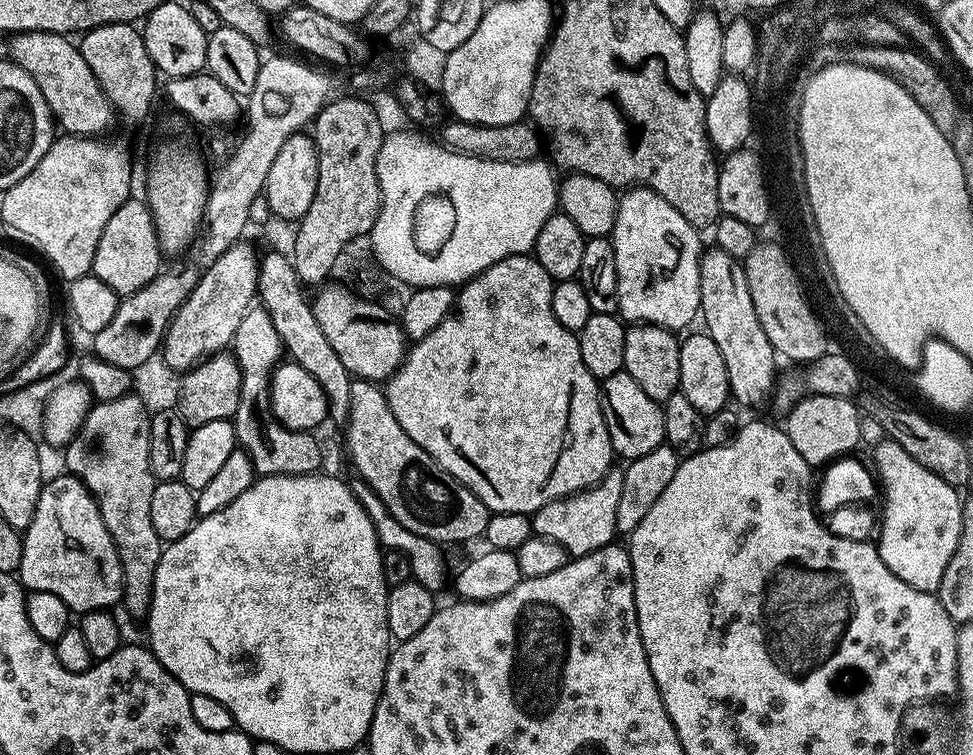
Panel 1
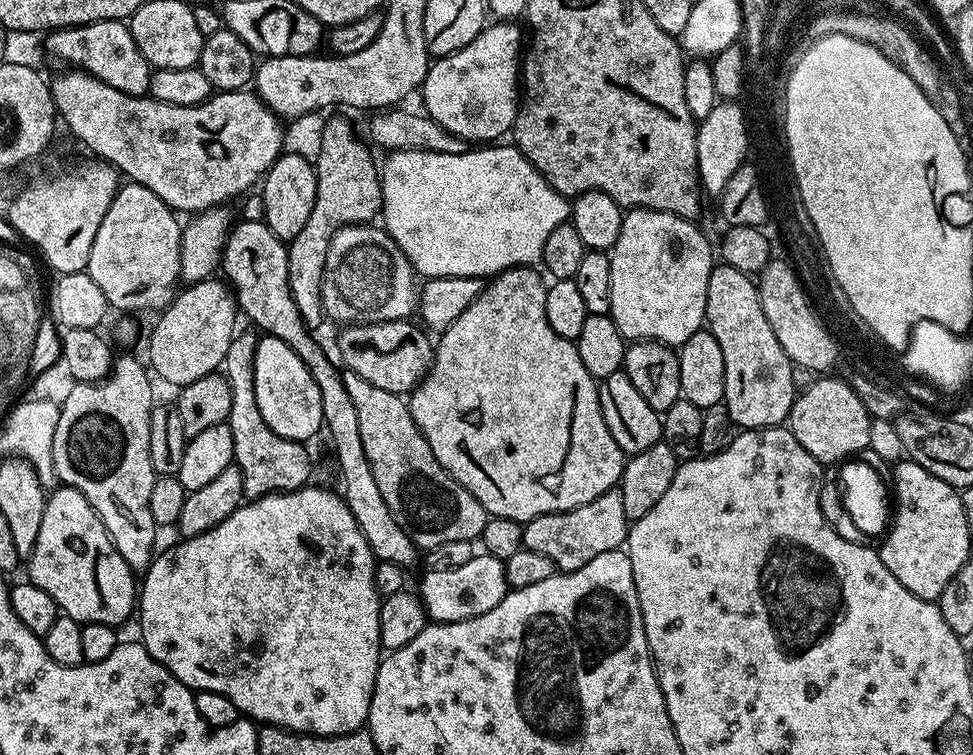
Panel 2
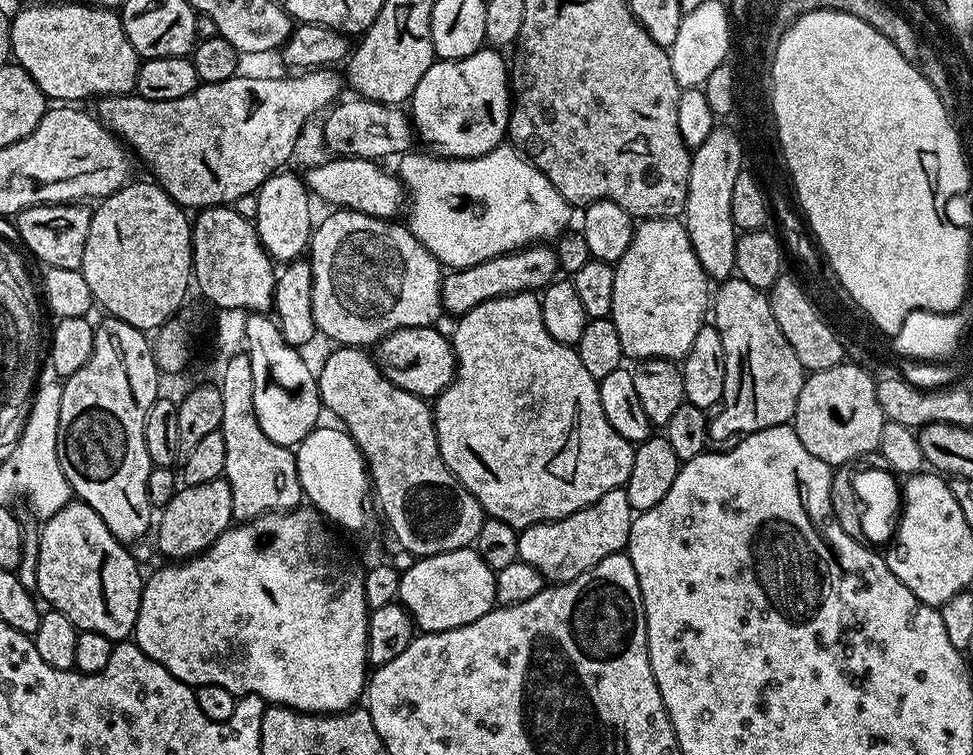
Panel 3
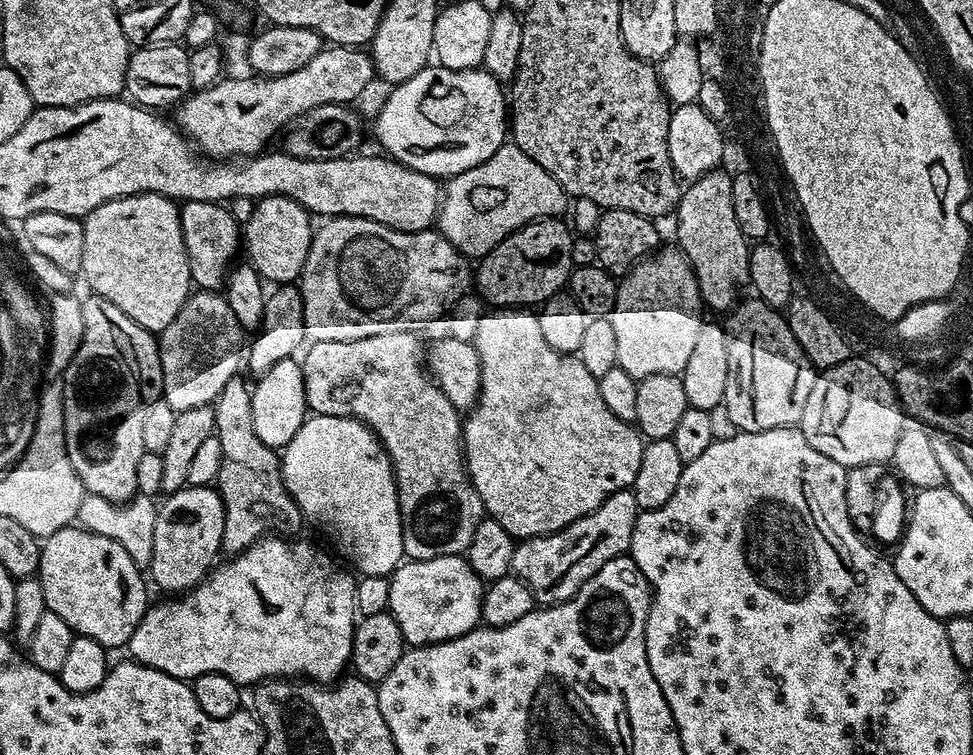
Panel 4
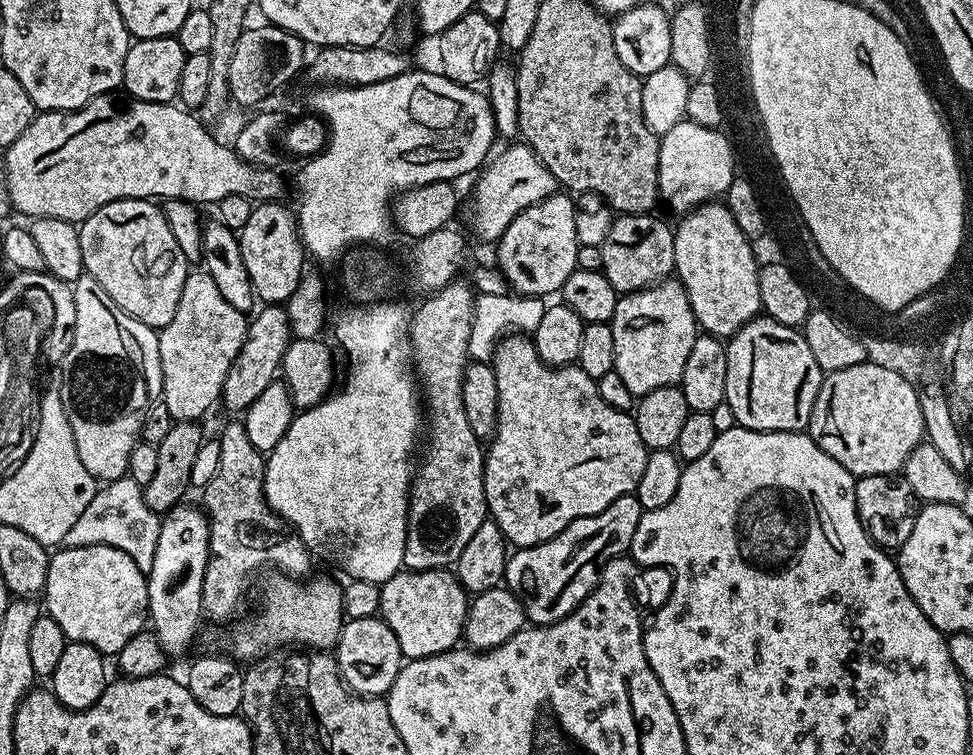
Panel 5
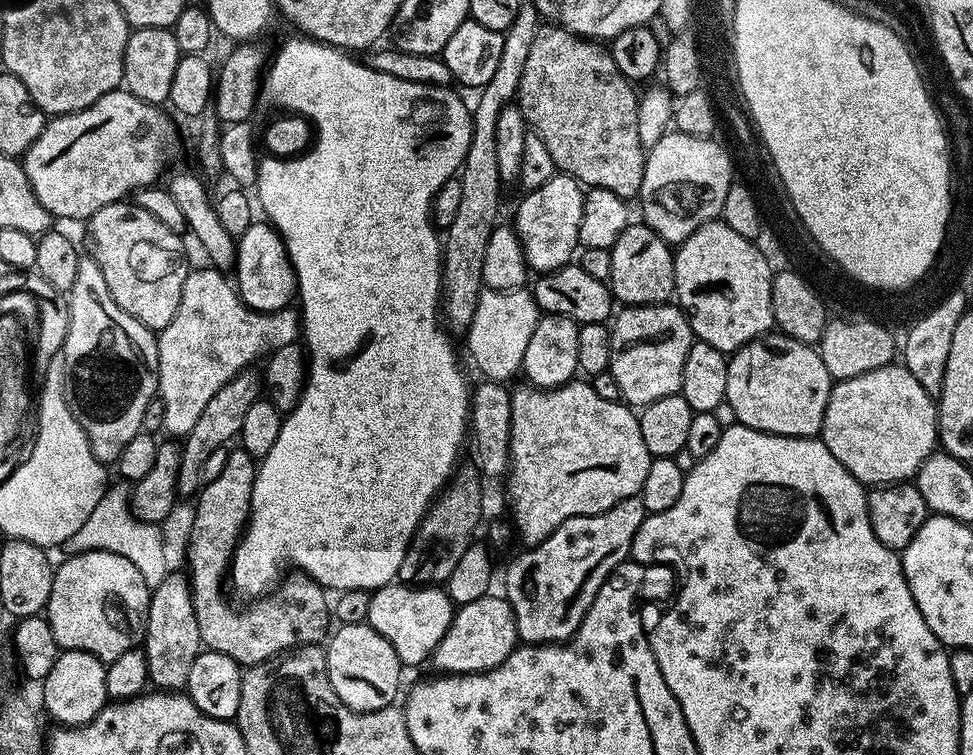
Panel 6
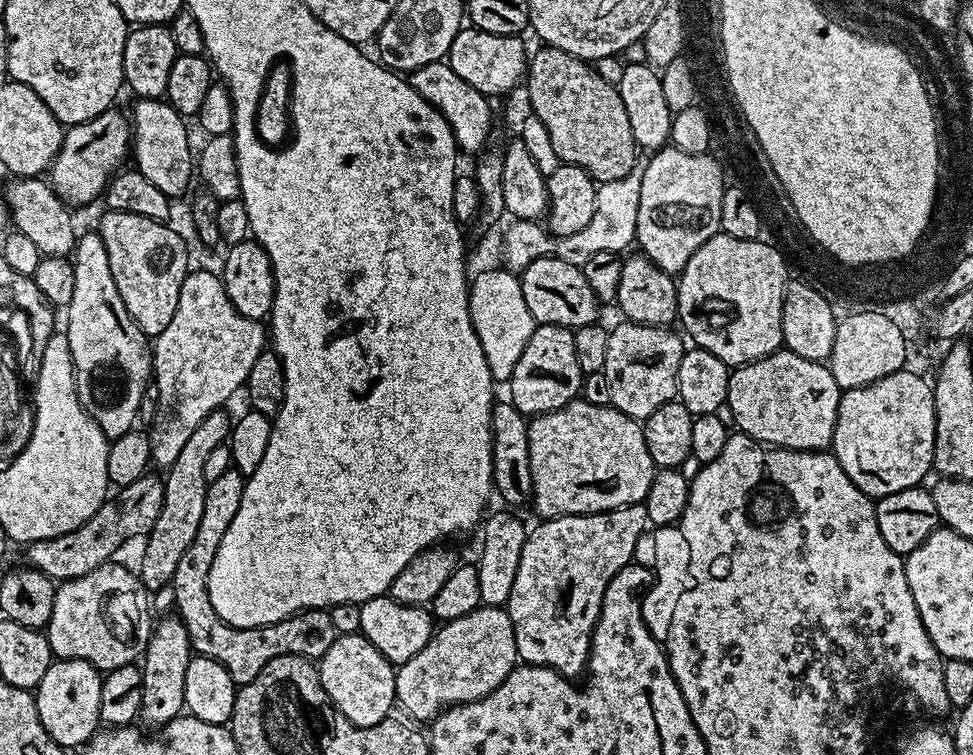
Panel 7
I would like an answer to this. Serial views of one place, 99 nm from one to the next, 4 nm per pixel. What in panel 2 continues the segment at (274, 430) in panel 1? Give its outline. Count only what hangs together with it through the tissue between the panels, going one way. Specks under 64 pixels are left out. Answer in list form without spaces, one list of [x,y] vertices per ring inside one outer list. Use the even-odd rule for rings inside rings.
[[[241,331],[230,342],[222,365],[222,375],[230,382],[230,414],[226,423],[234,437],[234,462],[242,470],[242,490],[248,500],[268,496],[271,492],[292,492],[303,488],[312,476],[312,460],[303,443],[279,437],[266,424],[258,410],[254,386],[254,354],[257,337]]]

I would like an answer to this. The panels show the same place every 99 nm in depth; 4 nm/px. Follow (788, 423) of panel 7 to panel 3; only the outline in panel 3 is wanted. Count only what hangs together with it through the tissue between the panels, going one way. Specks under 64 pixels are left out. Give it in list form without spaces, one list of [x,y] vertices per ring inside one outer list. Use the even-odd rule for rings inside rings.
[[[729,278],[717,288],[720,289],[717,292],[715,289],[710,316],[722,334],[722,350],[726,350],[726,382],[722,407],[715,413],[717,416],[711,417],[708,426],[708,434],[713,441],[724,440],[727,436],[736,438],[741,434],[789,423],[795,417],[798,394],[806,375],[806,369],[798,362],[798,354],[790,350],[790,342],[786,342],[782,330],[778,330],[778,322],[774,322],[768,297],[761,289],[739,278]]]

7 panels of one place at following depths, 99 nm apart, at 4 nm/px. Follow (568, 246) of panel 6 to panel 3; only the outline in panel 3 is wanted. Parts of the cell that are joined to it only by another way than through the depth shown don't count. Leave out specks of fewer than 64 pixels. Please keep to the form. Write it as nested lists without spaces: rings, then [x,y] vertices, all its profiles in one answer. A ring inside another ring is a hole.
[[[537,242],[526,248],[518,248],[514,252],[502,254],[498,258],[478,262],[478,266],[449,271],[440,284],[441,309],[447,315],[459,318],[465,316],[470,310],[474,310],[474,306],[490,298],[509,296],[515,292],[543,290],[557,279],[559,267],[555,247]]]

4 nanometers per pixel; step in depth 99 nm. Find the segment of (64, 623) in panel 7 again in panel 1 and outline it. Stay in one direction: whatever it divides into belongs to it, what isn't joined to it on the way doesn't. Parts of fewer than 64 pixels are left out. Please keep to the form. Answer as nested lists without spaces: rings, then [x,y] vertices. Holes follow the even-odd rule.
[[[63,475],[56,476],[53,480],[51,477],[38,494],[34,518],[30,518],[30,526],[22,532],[24,549],[18,579],[28,592],[58,594],[58,598],[62,598],[68,609],[76,614],[115,609],[118,598],[124,594],[122,566],[116,544],[112,541],[112,535],[102,518],[96,499],[92,497],[87,486],[77,476]]]

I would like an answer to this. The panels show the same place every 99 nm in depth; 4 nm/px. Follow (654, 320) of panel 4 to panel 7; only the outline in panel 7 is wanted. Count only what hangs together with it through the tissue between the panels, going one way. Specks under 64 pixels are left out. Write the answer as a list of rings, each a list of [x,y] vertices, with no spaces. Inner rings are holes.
[[[620,322],[604,344],[602,371],[610,385],[610,405],[631,420],[643,422],[658,406],[677,399],[678,366],[682,366],[686,344],[681,333],[672,330],[659,324]]]

